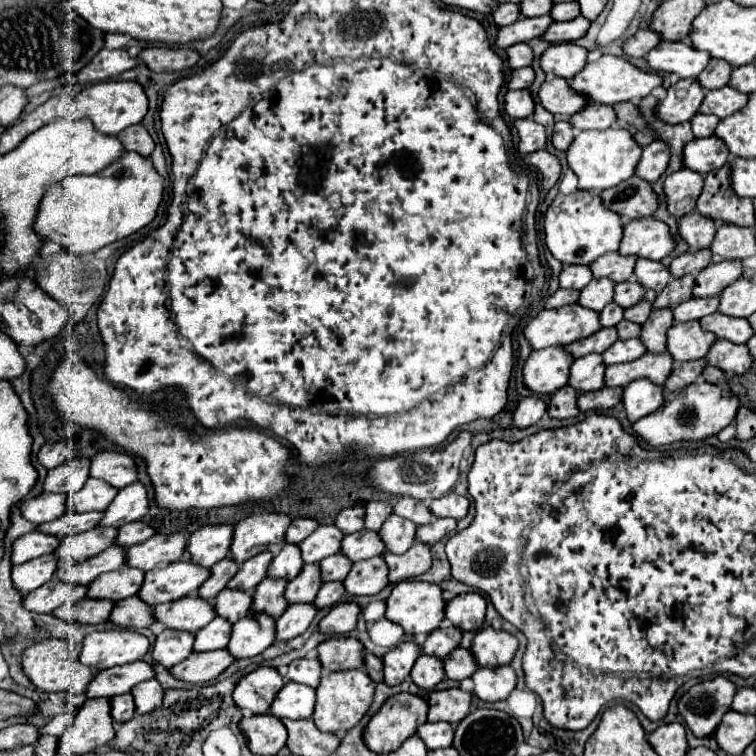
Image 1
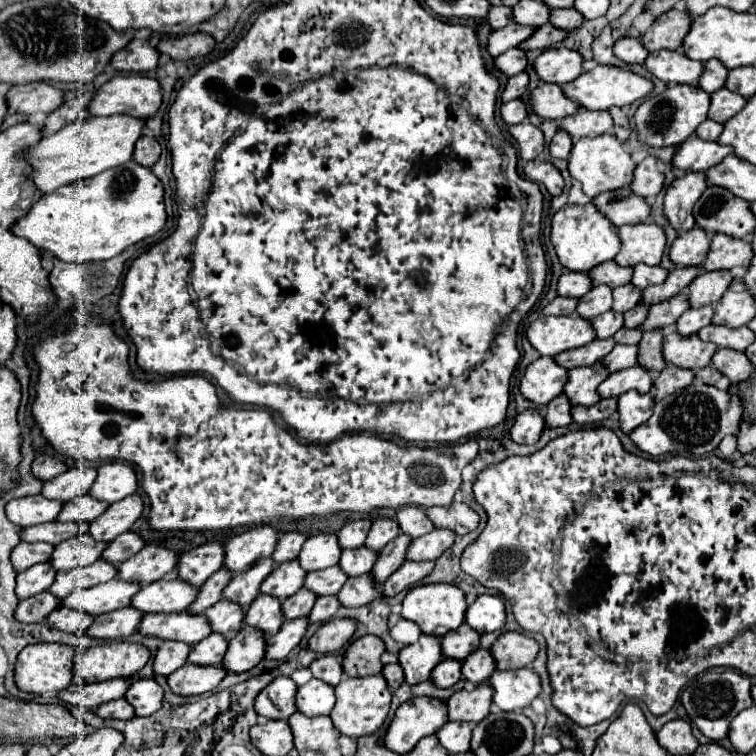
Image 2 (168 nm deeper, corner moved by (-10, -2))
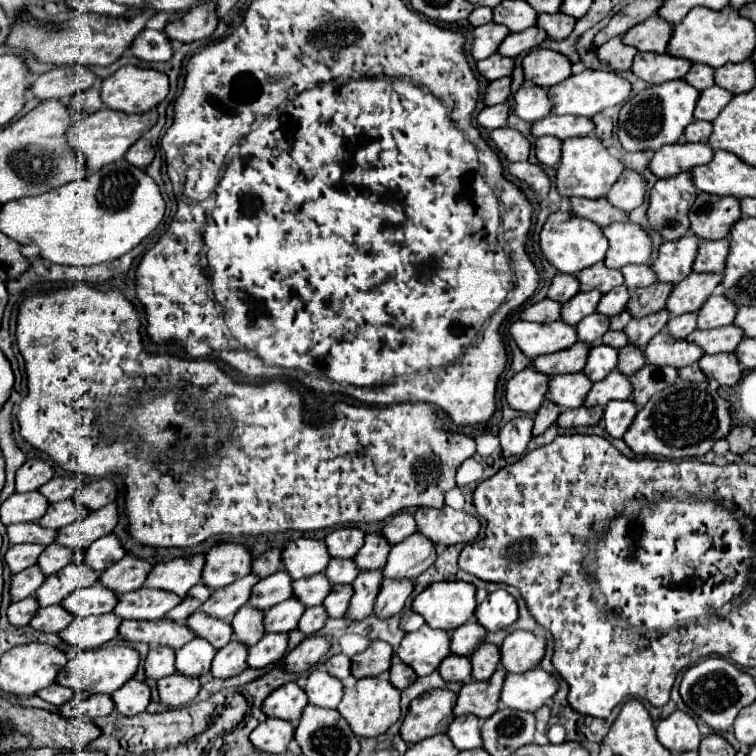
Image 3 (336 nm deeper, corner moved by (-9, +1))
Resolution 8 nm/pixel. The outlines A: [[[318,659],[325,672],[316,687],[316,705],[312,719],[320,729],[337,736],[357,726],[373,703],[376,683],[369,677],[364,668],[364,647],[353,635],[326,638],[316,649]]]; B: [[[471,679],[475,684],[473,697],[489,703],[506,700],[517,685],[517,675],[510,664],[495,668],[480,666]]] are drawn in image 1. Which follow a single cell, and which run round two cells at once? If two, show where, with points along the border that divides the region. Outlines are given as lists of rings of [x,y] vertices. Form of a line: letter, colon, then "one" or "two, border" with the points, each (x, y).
A: two, border (363, 668), (344, 670), (325, 671)
B: one

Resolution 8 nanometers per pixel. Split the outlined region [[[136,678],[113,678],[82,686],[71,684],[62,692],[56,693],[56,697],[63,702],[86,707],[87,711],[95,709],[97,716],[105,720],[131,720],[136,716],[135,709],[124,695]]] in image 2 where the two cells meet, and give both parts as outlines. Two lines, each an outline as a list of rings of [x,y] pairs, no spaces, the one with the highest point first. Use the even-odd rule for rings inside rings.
[[[136,676],[130,678],[107,679],[106,682],[95,682],[79,686],[71,684],[56,697],[63,702],[75,706],[86,707],[87,711],[96,709],[100,705],[124,698],[130,685],[136,680]]]
[[[125,698],[100,705],[95,711],[105,720],[131,720],[136,716],[133,705]]]

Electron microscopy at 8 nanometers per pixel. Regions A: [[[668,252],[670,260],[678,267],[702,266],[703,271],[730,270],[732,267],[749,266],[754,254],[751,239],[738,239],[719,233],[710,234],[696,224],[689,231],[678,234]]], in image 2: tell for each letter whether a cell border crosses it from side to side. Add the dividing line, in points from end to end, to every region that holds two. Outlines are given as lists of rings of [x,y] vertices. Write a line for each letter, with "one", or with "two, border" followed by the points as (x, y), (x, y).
A: two, border (712, 234), (710, 246), (706, 257), (701, 263), (702, 265)

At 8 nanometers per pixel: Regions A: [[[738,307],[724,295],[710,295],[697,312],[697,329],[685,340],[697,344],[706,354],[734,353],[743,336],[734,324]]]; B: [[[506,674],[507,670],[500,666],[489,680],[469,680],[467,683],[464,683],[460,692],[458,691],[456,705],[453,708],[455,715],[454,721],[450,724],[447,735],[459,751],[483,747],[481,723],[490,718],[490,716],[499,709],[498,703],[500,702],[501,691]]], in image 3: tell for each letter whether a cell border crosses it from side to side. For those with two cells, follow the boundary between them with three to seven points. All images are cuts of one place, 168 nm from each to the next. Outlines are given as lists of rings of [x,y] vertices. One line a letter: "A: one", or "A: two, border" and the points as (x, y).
A: two, border (733, 323), (709, 329), (697, 329)
B: two, border (455, 717), (471, 713), (482, 721)

